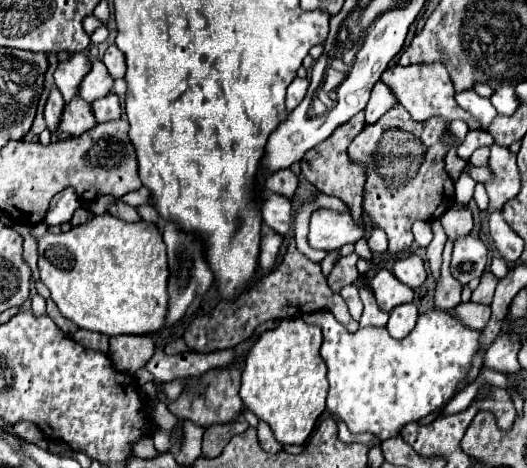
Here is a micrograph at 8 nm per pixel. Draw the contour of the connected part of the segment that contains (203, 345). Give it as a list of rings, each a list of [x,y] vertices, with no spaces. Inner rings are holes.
[[[292,240],[286,256],[280,262],[280,266],[276,266],[262,280],[254,282],[250,286],[250,290],[244,292],[242,296],[238,296],[236,300],[220,302],[214,310],[210,310],[210,314],[196,316],[192,322],[188,322],[188,326],[184,328],[184,340],[186,340],[186,346],[192,352],[200,352],[200,354],[226,350],[226,348],[234,348],[236,344],[250,338],[254,334],[254,330],[268,320],[296,318],[296,316],[310,314],[310,312],[316,312],[316,310],[330,310],[334,314],[334,318],[338,322],[342,322],[344,328],[350,330],[350,332],[356,332],[360,328],[358,322],[350,316],[344,298],[328,288],[326,276],[322,274],[320,264],[308,260],[296,248],[296,244]],[[218,328],[222,332],[218,332]]]

